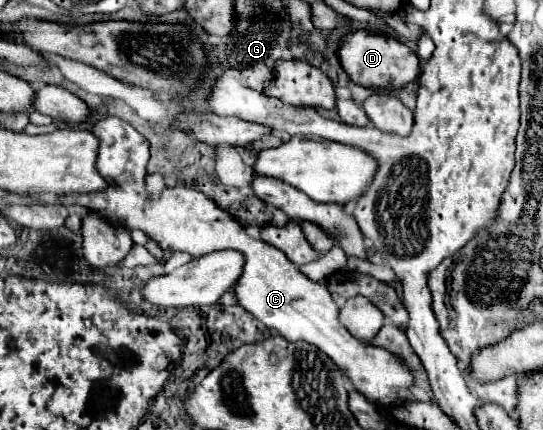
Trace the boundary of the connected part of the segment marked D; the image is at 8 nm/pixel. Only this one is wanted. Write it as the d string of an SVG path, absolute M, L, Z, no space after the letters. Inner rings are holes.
M365 29L343 35L337 45L337 57L353 83L359 83L363 87L403 87L419 75L419 57L405 43L385 34L369 33Z

